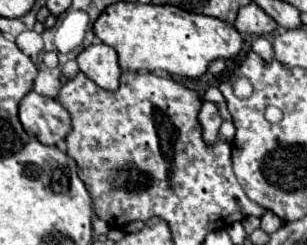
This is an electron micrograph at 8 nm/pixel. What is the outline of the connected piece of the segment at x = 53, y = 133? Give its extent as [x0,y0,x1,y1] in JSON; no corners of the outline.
[20,90,72,146]

